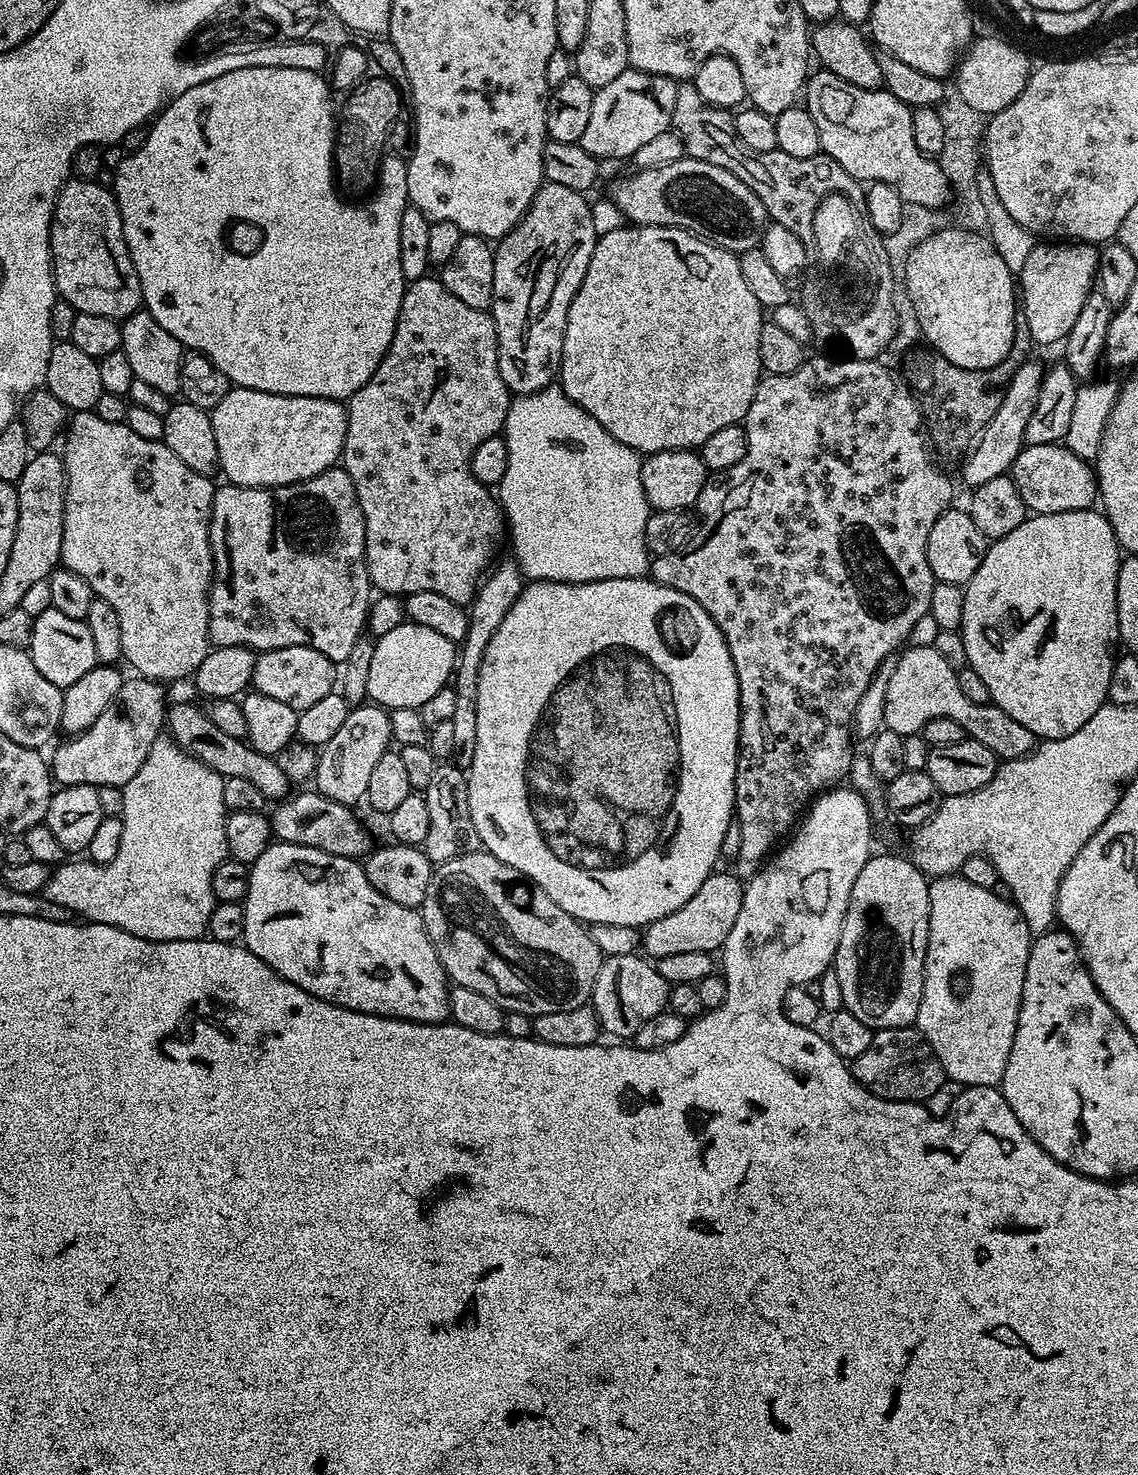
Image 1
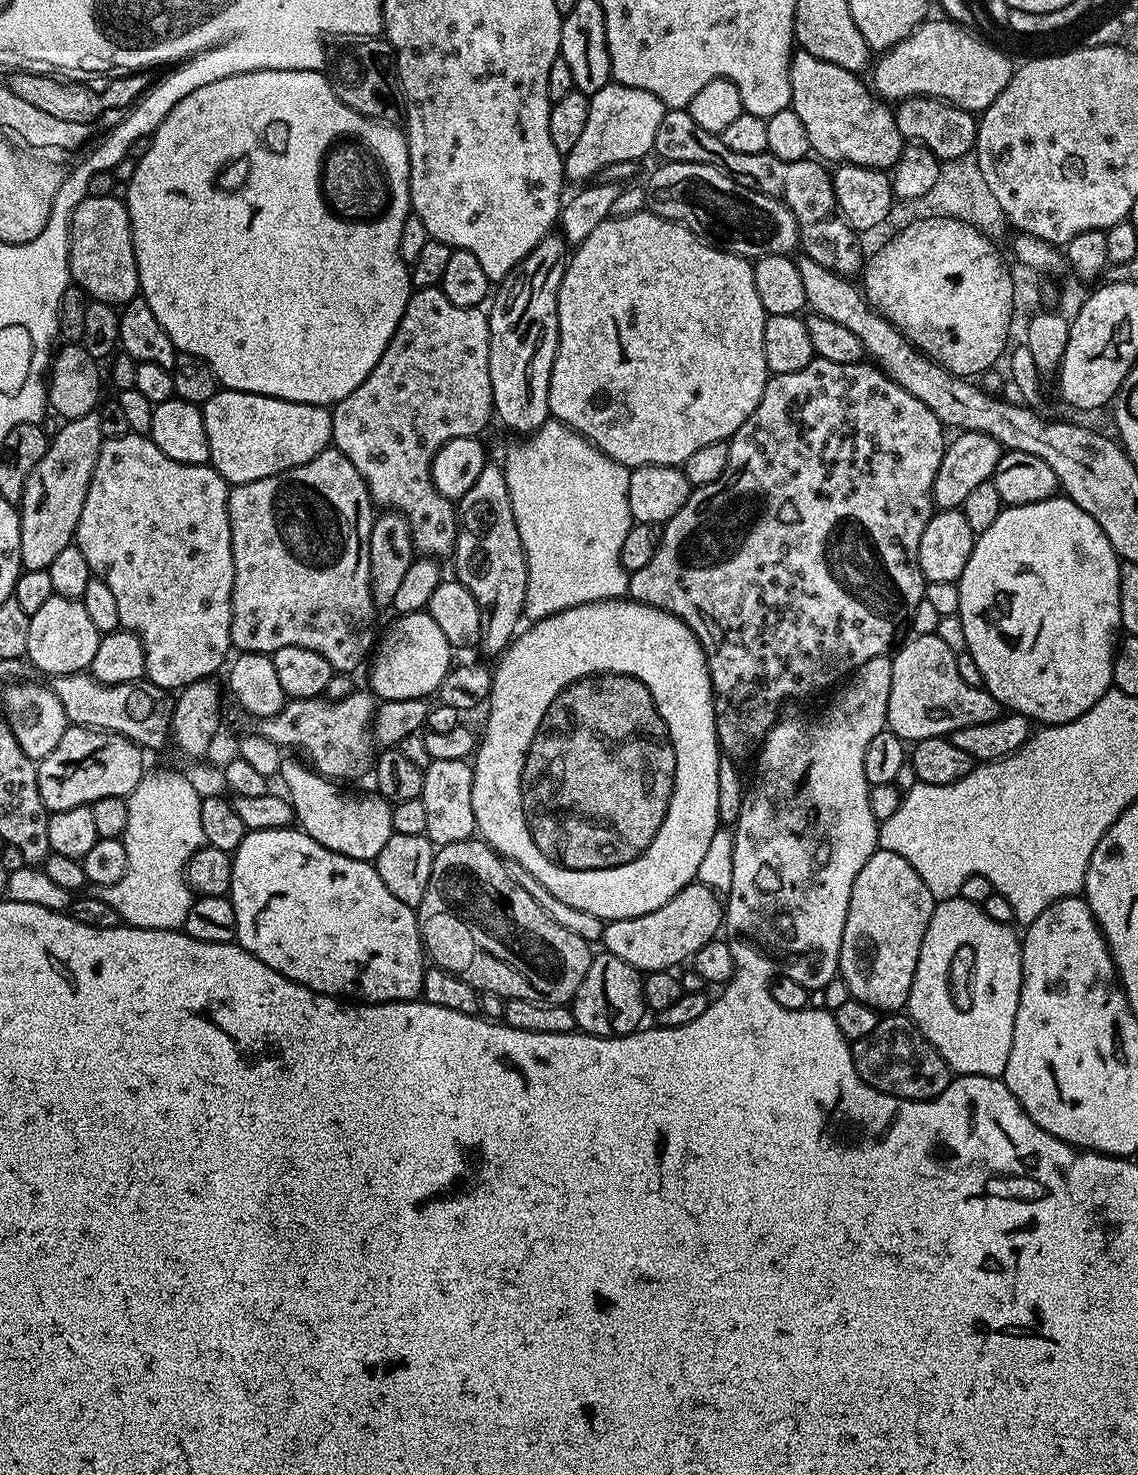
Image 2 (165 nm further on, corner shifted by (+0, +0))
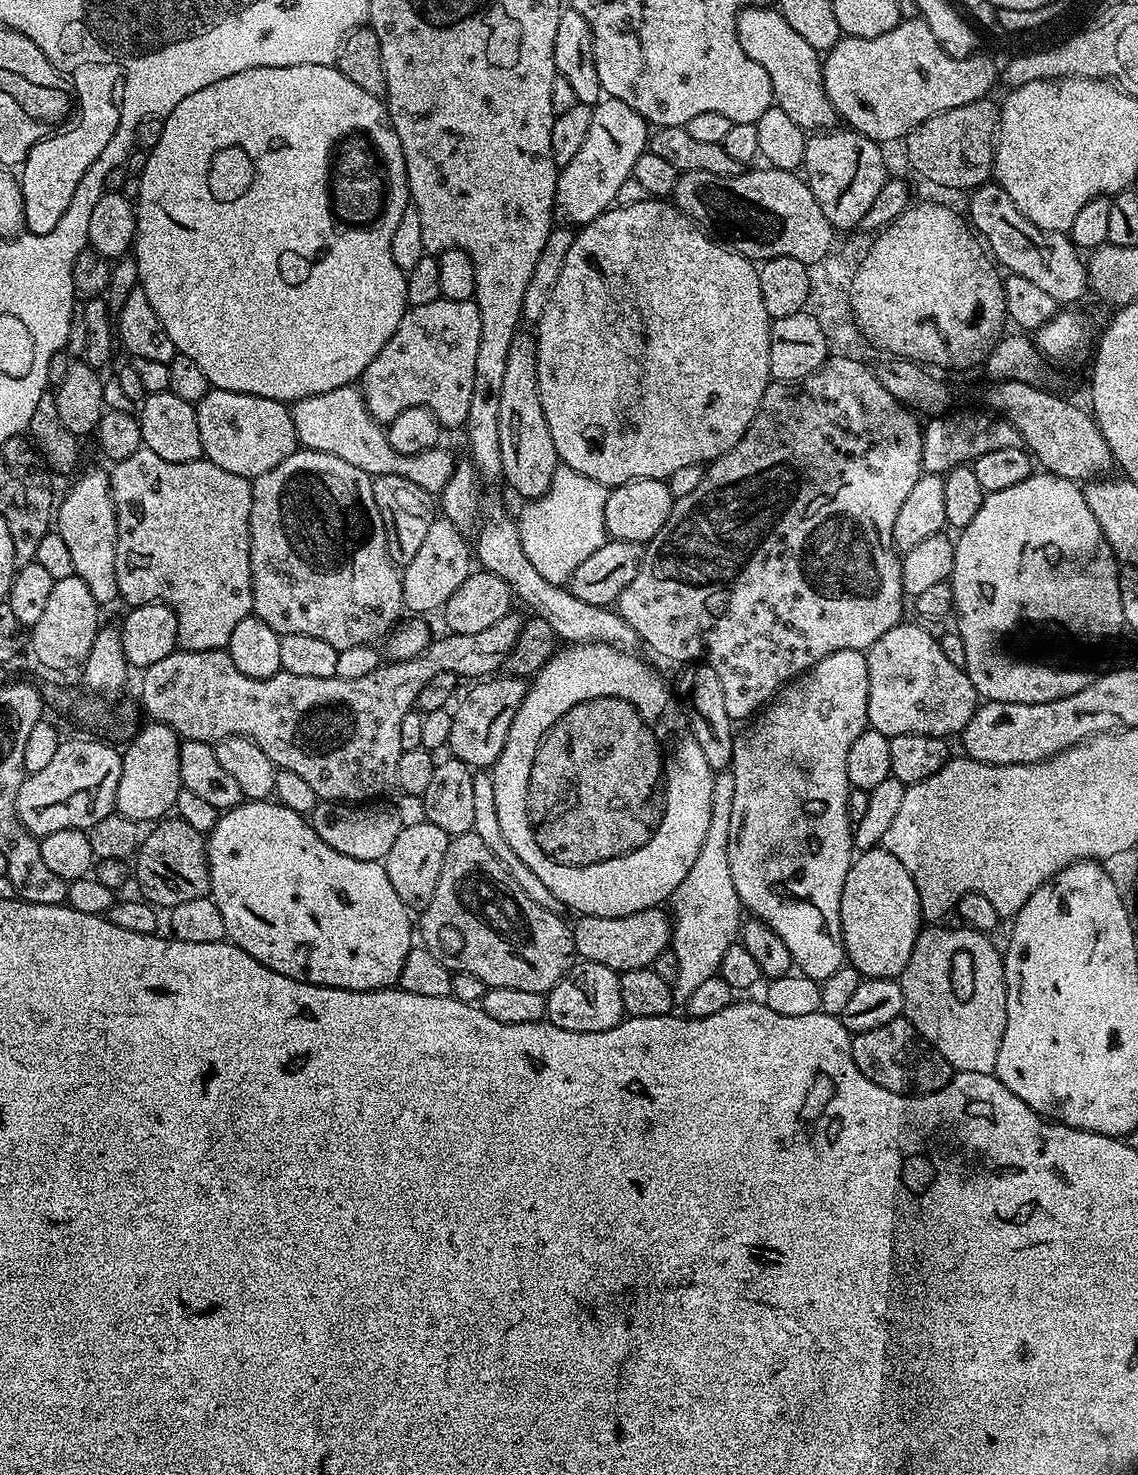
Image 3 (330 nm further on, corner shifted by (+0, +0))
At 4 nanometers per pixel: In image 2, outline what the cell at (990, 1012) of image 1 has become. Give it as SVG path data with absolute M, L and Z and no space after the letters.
M960 895L953 896L950 900L939 901L930 914L930 926L926 926L926 934L922 938L922 950L918 950L918 966L914 970L914 982L908 991L908 1002L906 1005L907 1015L916 1023L917 1030L923 1034L942 1054L953 1073L961 1076L994 1076L1003 1077L1006 1070L1006 1062L1010 1058L1010 1046L1014 1042L1014 1018L1018 1018L1018 1002L1022 990L1022 954L1020 953L1021 937L1017 929L1011 923L1003 924L992 916L984 913L985 909L974 902L966 902Z

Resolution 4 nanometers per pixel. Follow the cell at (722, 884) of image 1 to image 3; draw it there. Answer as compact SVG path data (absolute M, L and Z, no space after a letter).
M663 907L638 910L625 916L581 915L577 924L571 925L576 955L590 964L610 966L615 972L651 968L672 942L672 921Z

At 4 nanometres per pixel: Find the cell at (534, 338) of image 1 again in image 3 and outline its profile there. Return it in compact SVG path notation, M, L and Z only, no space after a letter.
M517 334L512 340L510 354L506 358L506 375L502 378L502 414L500 415L500 445L502 446L503 483L508 483L525 501L537 500L550 486L558 467L554 450L554 438L550 438L550 426L546 426L546 414L542 414L542 402L538 394L538 362L536 341L531 335Z

